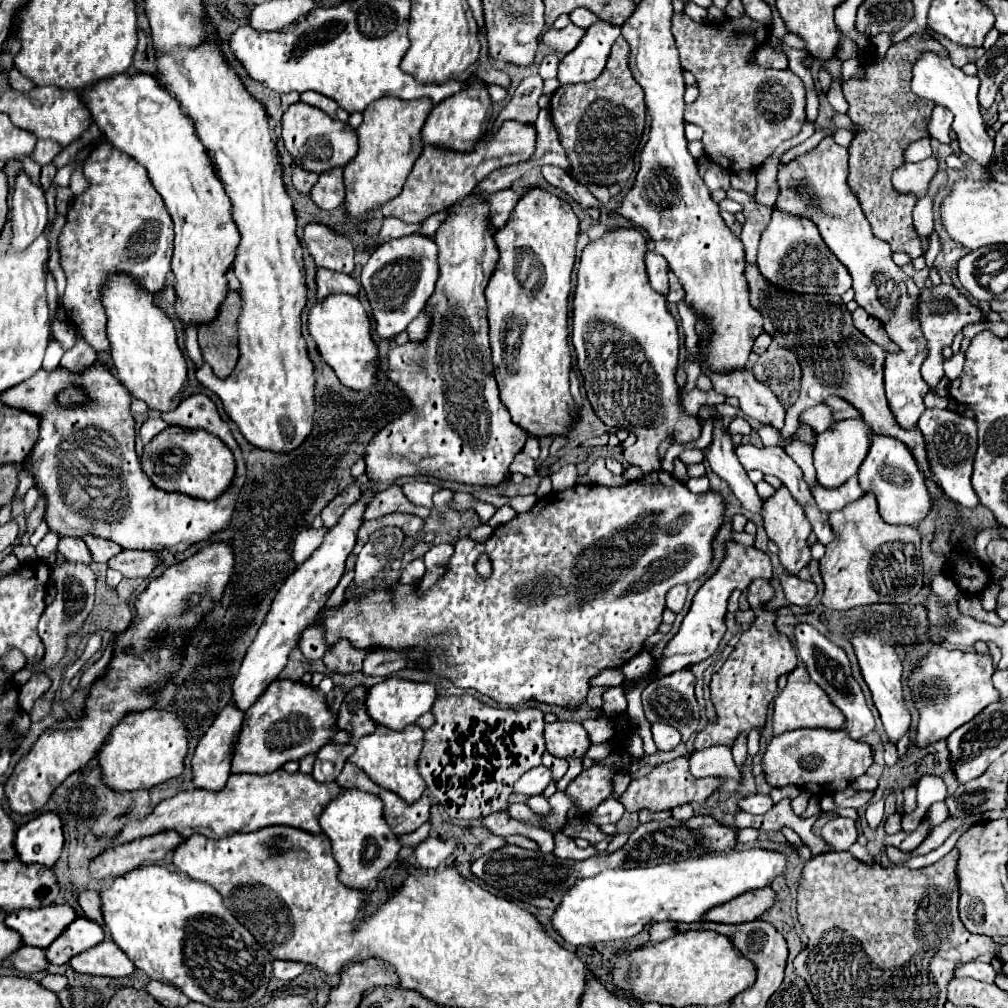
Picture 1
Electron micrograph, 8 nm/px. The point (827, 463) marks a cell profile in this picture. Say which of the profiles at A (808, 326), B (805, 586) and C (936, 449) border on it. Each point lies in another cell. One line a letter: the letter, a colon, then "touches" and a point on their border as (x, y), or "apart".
A: touches (867, 424)
B: apart
C: apart

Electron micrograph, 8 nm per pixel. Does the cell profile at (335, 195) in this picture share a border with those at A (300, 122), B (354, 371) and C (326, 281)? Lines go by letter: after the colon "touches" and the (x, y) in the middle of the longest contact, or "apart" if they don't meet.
A: touches (331, 169)
B: apart
C: apart

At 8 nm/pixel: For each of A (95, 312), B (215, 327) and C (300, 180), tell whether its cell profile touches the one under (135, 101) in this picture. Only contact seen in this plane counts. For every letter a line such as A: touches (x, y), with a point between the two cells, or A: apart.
A: touches (154, 189)
B: touches (217, 313)
C: apart

